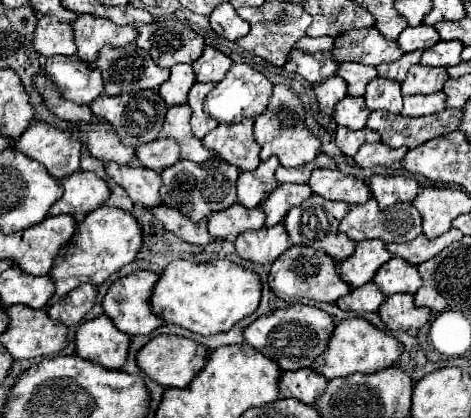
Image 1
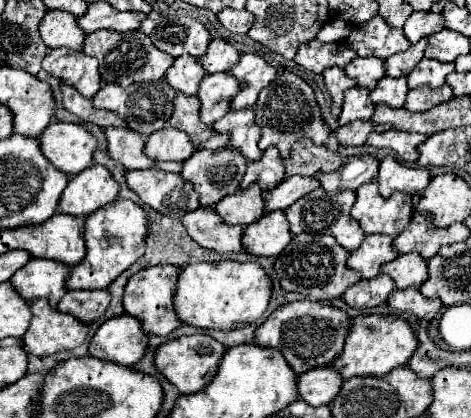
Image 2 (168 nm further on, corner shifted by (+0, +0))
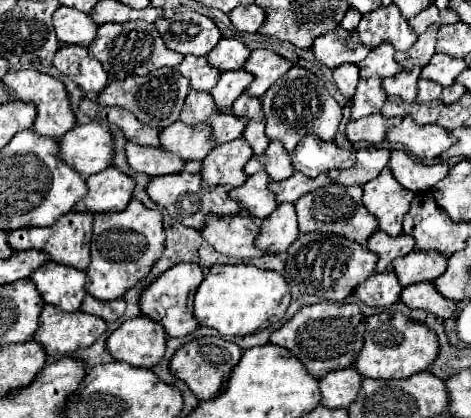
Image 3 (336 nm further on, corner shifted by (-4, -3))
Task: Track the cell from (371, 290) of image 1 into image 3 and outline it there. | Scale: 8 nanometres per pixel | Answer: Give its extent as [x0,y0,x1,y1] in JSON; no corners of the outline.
[354,271,402,307]

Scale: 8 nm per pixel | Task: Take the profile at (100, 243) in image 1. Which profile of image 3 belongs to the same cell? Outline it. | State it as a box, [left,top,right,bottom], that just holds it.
[86,199,164,299]

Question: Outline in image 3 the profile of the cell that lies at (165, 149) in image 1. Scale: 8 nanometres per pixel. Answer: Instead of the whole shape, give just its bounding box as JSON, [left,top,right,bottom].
[160,121,214,161]

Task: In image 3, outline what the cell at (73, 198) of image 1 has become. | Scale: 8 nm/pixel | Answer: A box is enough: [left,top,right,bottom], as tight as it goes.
[74,165,136,213]

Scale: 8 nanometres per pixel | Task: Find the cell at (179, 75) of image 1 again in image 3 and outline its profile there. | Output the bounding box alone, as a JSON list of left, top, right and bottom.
[178,55,220,91]

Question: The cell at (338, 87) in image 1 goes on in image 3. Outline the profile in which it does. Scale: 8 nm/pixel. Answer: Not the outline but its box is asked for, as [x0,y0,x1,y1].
[334,65,360,99]

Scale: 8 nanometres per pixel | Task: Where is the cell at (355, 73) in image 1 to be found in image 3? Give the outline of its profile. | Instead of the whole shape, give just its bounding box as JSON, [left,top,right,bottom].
[358,43,402,79]

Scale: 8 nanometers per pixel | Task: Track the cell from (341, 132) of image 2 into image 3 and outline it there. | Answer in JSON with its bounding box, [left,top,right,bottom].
[346,115,398,145]

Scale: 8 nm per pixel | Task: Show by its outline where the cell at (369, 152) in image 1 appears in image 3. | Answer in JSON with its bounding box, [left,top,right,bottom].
[386,119,452,159]

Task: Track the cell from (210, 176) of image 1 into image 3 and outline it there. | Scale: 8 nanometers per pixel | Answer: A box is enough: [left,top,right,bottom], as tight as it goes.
[202,139,252,189]

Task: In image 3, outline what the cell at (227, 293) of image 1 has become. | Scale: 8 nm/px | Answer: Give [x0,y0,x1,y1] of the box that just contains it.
[194,265,290,337]

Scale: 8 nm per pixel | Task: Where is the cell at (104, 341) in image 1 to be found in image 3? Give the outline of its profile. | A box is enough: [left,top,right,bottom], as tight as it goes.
[106,315,166,369]

